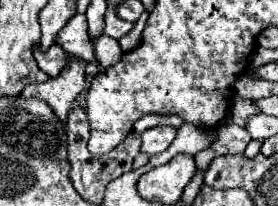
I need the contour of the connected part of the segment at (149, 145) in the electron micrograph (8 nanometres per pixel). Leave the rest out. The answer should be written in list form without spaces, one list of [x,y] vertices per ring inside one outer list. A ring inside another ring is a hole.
[[[152,127],[142,133],[142,147],[140,151],[146,155],[156,155],[168,149],[168,145],[174,141],[176,129],[174,127]]]

